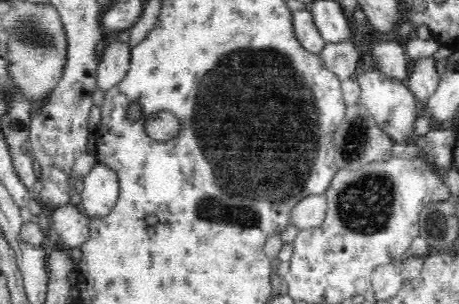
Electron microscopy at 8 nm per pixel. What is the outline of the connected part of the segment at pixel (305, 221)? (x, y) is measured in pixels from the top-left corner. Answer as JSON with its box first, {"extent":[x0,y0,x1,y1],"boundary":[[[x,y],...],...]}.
{"extent":[290,193,328,231],"boundary":[[[324,193],[309,195],[295,204],[290,218],[302,231],[306,227],[318,227],[325,220],[327,210],[328,202]]]}

